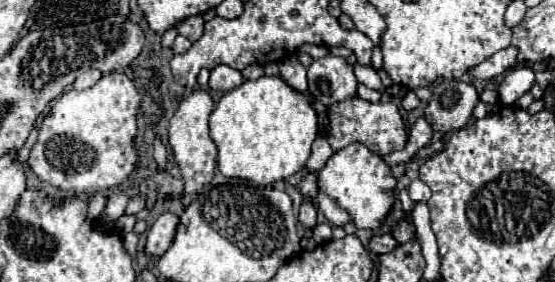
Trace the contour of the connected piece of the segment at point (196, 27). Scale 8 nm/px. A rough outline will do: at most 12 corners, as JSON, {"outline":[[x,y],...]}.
{"outline":[[201,16],[187,18],[177,24],[181,36],[189,40],[199,40],[203,34],[203,18]]}

